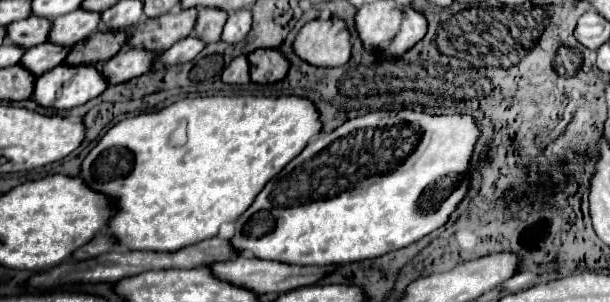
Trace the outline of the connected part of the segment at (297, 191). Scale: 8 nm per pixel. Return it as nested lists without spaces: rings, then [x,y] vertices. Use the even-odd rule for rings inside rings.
[[[390,110],[390,116],[386,112],[370,112],[348,120],[330,134],[322,134],[312,140],[294,160],[282,168],[274,180],[262,188],[254,204],[236,220],[236,230],[230,238],[230,244],[238,254],[250,252],[260,260],[304,266],[352,264],[400,250],[444,226],[458,202],[466,196],[468,186],[462,182],[462,174],[468,168],[478,134],[480,128],[468,114],[432,116],[414,110]],[[452,176],[458,180],[448,190],[448,180]]]

